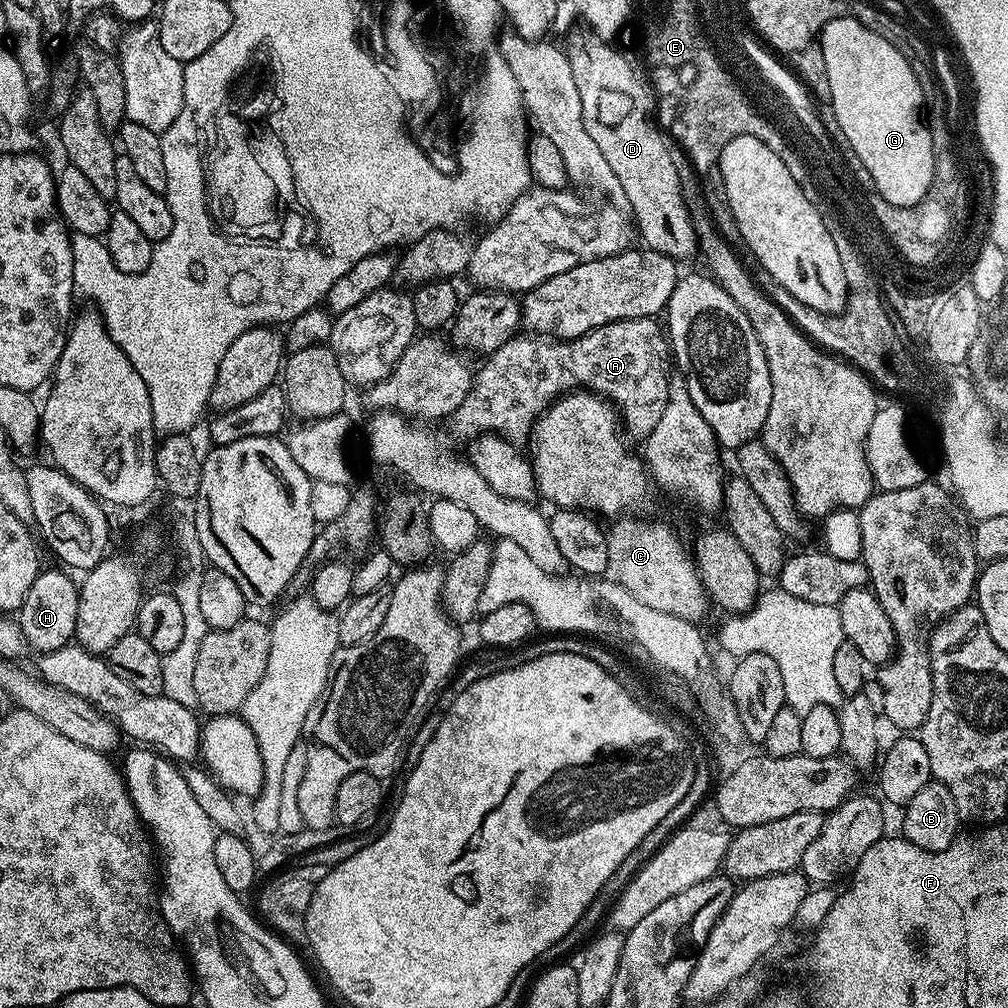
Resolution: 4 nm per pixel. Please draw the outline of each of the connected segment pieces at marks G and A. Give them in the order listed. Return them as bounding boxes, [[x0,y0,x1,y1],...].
[[822,20,933,209],[450,316,674,442]]

